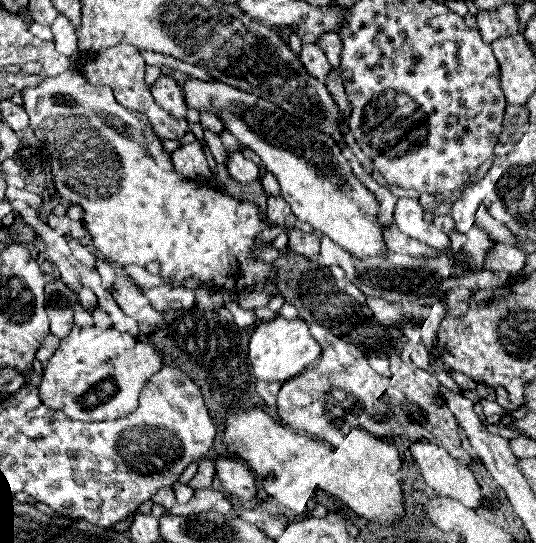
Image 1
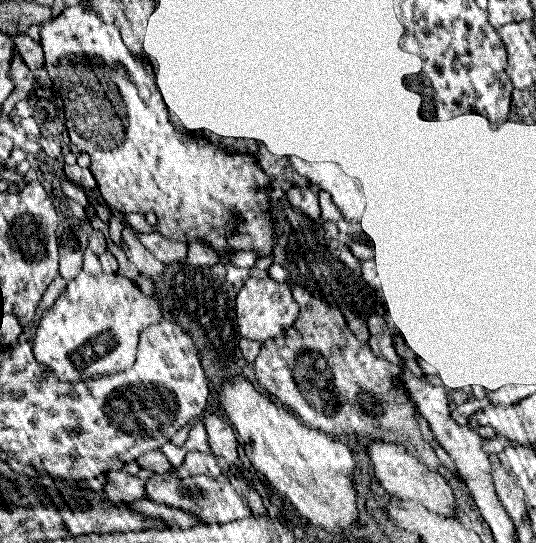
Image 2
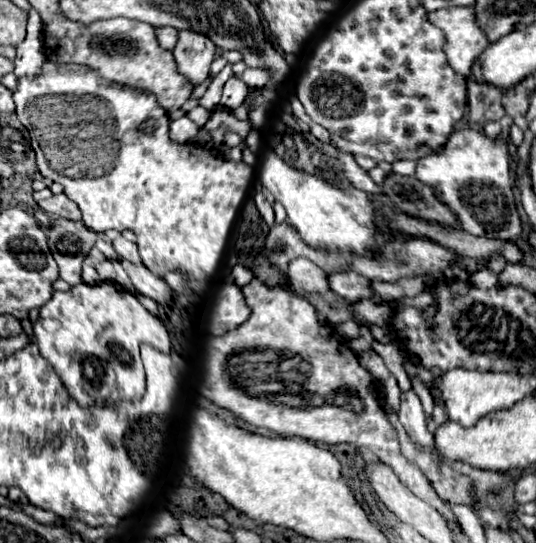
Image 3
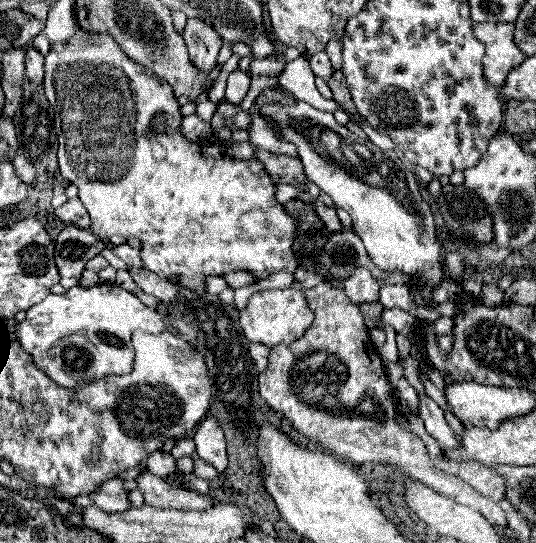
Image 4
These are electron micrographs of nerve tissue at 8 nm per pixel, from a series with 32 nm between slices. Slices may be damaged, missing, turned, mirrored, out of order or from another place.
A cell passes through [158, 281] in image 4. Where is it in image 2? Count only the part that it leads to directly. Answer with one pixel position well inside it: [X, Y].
[134, 249]

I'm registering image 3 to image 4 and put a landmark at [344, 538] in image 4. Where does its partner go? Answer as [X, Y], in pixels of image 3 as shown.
[322, 519]

